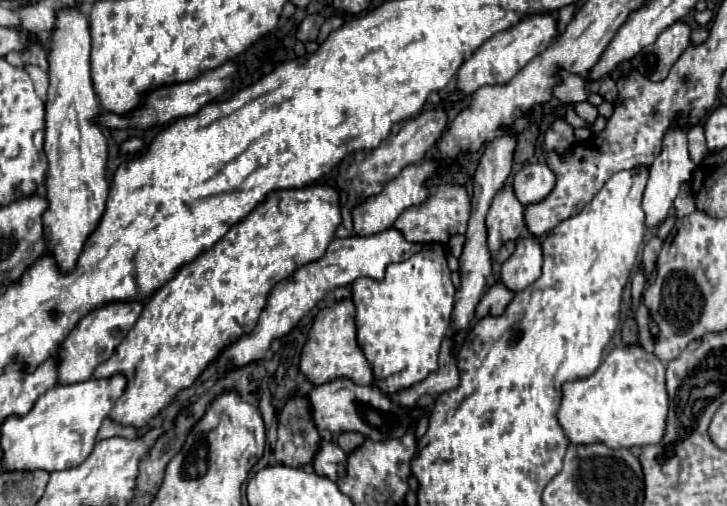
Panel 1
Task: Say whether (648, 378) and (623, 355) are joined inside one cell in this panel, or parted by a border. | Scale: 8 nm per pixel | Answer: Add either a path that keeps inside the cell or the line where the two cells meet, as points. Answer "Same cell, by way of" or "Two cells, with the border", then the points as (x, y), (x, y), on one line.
Same cell, by way of (643, 377)

